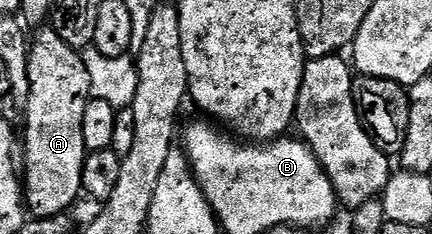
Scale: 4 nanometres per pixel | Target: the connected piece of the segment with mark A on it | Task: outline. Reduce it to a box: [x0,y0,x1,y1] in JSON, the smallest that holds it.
[22,27,92,218]

